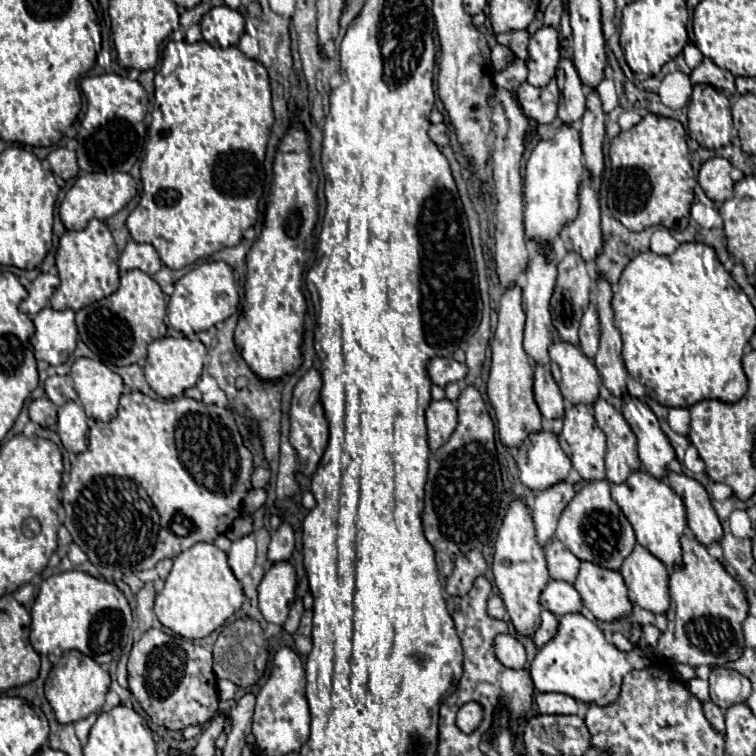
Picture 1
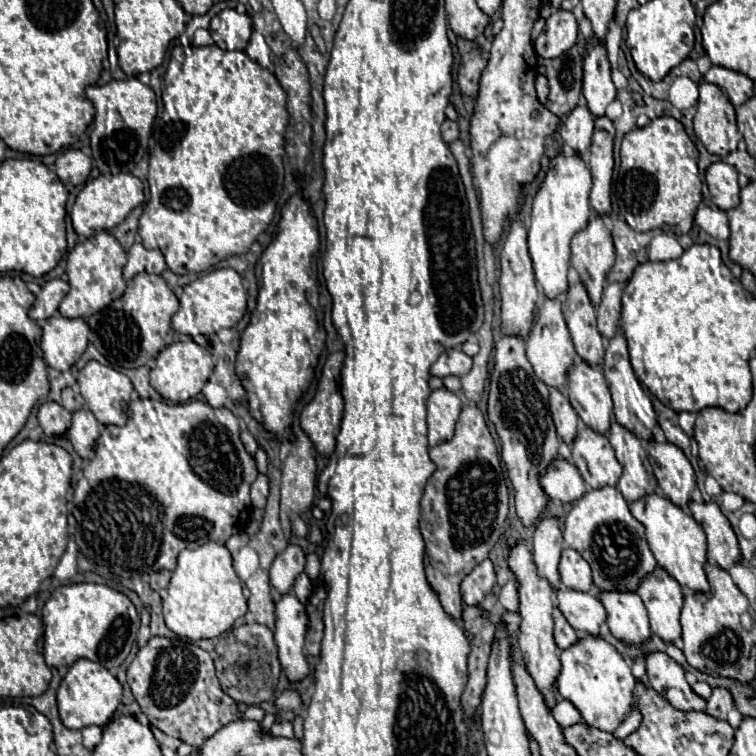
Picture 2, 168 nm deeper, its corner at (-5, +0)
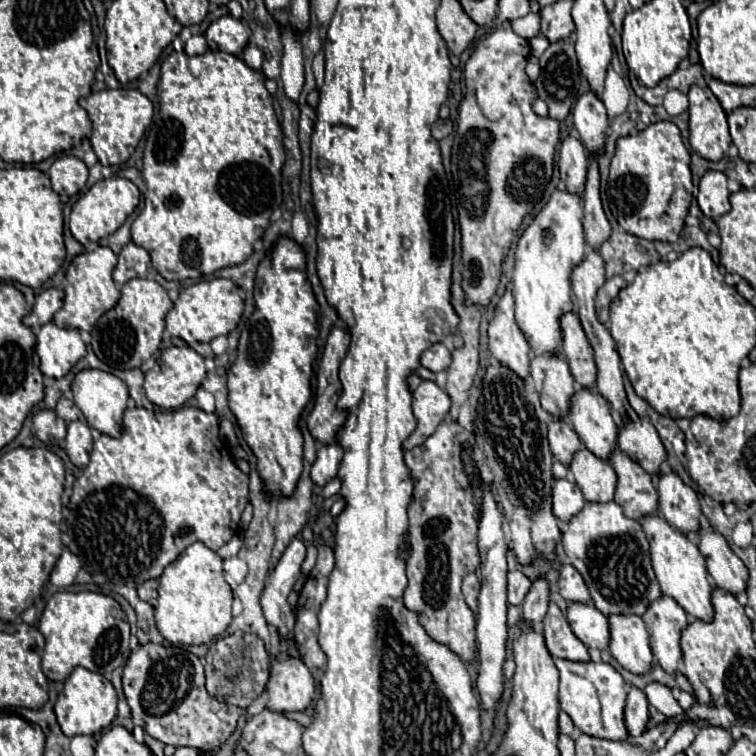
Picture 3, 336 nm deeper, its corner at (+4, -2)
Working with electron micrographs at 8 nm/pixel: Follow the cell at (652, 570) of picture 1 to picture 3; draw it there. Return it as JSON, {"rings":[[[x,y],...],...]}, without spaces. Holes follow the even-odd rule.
{"rings":[[[660,596],[658,600],[648,604],[646,612],[642,614],[642,620],[650,634],[654,658],[666,672],[676,672],[678,662],[682,658],[678,640],[682,628],[688,624],[686,612],[682,610],[682,606],[678,606],[678,602],[674,602],[674,598]]]}

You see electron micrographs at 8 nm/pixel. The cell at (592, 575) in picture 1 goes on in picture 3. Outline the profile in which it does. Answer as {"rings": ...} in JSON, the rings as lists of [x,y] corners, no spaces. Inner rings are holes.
{"rings":[[[610,614],[610,654],[618,664],[634,674],[650,670],[654,656],[648,642],[648,632],[636,614]]]}

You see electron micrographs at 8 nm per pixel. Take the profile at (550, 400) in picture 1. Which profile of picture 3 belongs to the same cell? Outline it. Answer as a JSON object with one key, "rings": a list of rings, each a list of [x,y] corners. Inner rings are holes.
{"rings":[[[564,418],[550,422],[548,442],[554,458],[564,464],[570,464],[570,454],[574,454],[574,450],[580,450],[582,446],[578,434],[570,428],[570,424]]]}

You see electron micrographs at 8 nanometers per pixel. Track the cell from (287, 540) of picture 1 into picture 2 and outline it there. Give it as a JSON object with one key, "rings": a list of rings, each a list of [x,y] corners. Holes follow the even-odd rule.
{"rings":[[[289,544],[285,552],[273,560],[273,566],[269,570],[269,584],[277,590],[279,596],[283,596],[291,592],[295,578],[303,570],[305,570],[305,552],[299,546]]]}

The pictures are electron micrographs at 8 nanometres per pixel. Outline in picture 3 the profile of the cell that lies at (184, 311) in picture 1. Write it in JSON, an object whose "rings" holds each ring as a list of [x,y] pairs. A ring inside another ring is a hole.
{"rings":[[[214,278],[214,280],[204,280],[198,284],[192,284],[180,292],[178,302],[166,316],[166,330],[172,336],[178,336],[180,326],[188,328],[190,334],[198,342],[210,342],[216,336],[226,336],[238,326],[238,320],[242,316],[244,302],[238,294],[238,286],[228,280],[228,278]]]}

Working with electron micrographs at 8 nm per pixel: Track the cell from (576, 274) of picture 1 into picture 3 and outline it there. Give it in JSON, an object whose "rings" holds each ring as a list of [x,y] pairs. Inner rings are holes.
{"rings":[[[566,312],[560,316],[562,328],[562,352],[570,364],[570,372],[580,386],[594,386],[596,364],[594,350],[584,334],[580,318],[576,312]]]}

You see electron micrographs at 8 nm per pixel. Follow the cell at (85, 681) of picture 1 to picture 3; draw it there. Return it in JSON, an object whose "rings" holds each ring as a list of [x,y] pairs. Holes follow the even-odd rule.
{"rings":[[[76,666],[72,674],[64,680],[64,688],[58,694],[54,712],[58,716],[58,724],[66,736],[76,736],[76,734],[98,734],[102,728],[110,726],[110,722],[116,718],[116,690],[98,672],[90,672],[82,666]]]}

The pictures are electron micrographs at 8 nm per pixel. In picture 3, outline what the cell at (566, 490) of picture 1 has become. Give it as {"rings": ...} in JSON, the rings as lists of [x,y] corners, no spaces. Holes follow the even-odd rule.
{"rings":[[[544,576],[532,580],[532,586],[524,598],[524,614],[522,618],[528,620],[532,626],[538,626],[548,610],[548,604],[550,604],[550,588],[548,588],[548,582]]]}

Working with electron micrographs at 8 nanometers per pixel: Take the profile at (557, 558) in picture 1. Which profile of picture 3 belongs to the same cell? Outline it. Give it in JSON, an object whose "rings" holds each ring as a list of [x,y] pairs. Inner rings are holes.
{"rings":[[[562,564],[558,574],[560,574],[558,586],[560,586],[560,594],[564,596],[564,600],[568,600],[568,602],[590,602],[590,594],[586,590],[586,584],[572,564]]]}

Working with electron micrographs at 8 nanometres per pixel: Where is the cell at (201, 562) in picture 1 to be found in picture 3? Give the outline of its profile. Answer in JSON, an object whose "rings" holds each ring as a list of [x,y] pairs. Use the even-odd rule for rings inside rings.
{"rings":[[[202,542],[188,546],[160,576],[156,626],[172,644],[208,644],[232,622],[232,588],[224,580],[222,558]]]}

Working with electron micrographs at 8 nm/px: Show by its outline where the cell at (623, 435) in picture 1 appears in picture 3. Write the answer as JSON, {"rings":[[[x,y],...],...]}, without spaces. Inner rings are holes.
{"rings":[[[614,448],[610,454],[610,464],[618,474],[614,500],[622,506],[624,514],[634,520],[642,518],[642,514],[656,514],[658,492],[652,476],[620,448]]]}

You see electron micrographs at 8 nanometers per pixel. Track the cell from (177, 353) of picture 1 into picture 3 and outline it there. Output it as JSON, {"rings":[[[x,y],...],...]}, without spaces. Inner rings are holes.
{"rings":[[[172,346],[172,348],[166,348],[160,354],[156,366],[150,372],[146,372],[144,390],[146,390],[146,396],[150,402],[154,402],[160,408],[170,410],[170,408],[180,408],[186,400],[190,400],[196,394],[196,390],[204,378],[206,378],[204,358],[198,352],[194,352],[190,346],[182,346],[182,348]]]}

